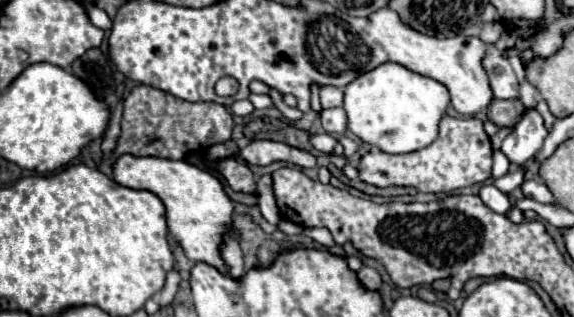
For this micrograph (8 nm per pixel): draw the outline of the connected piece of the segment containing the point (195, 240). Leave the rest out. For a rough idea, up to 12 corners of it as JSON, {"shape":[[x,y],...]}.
{"shape":[[121,155],[113,179],[163,199],[167,227],[193,261],[219,257],[233,203],[211,173]]}

